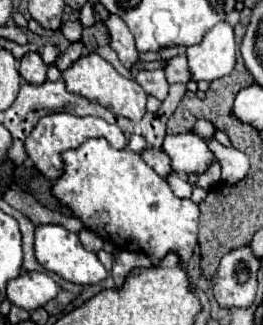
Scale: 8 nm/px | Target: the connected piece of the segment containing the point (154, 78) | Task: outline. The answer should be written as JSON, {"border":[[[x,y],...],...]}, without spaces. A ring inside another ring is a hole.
{"border":[[[140,71],[134,75],[136,83],[148,93],[148,95],[154,95],[158,97],[160,101],[164,101],[164,97],[168,95],[168,81],[166,81],[166,75],[164,71]]]}

